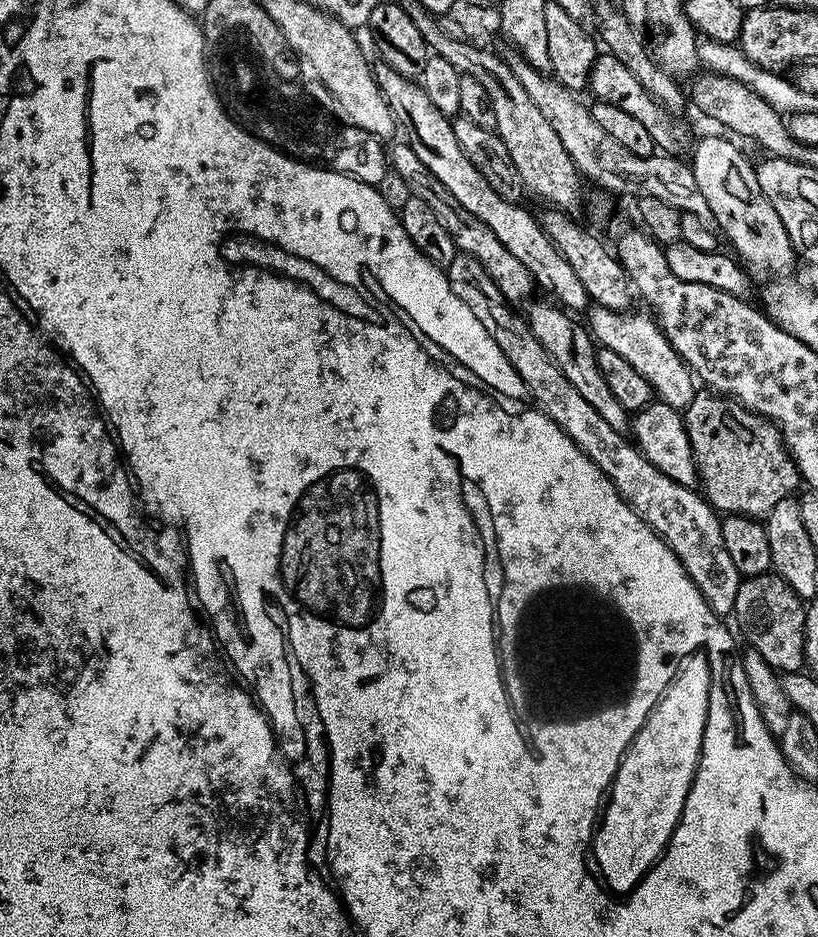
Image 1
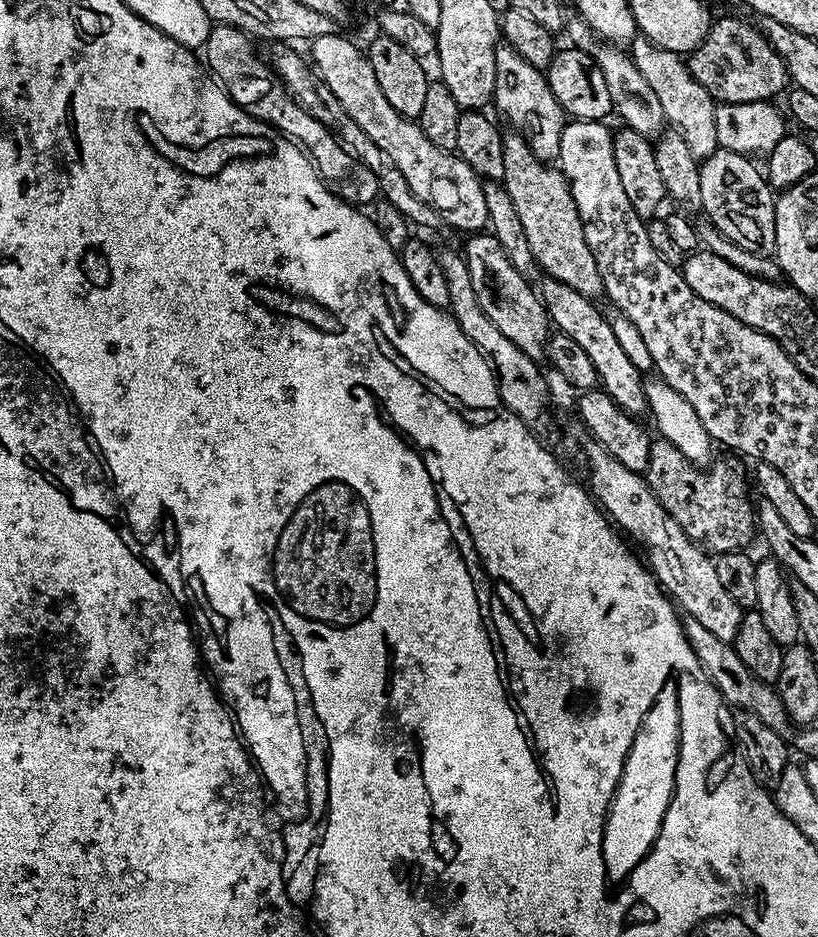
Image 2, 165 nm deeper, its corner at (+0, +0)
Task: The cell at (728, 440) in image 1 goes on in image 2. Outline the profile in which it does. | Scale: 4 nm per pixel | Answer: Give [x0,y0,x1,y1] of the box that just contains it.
[646,440,757,554]

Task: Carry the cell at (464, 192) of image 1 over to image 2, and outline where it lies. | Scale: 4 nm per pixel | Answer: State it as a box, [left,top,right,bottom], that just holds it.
[538,278,648,417]

